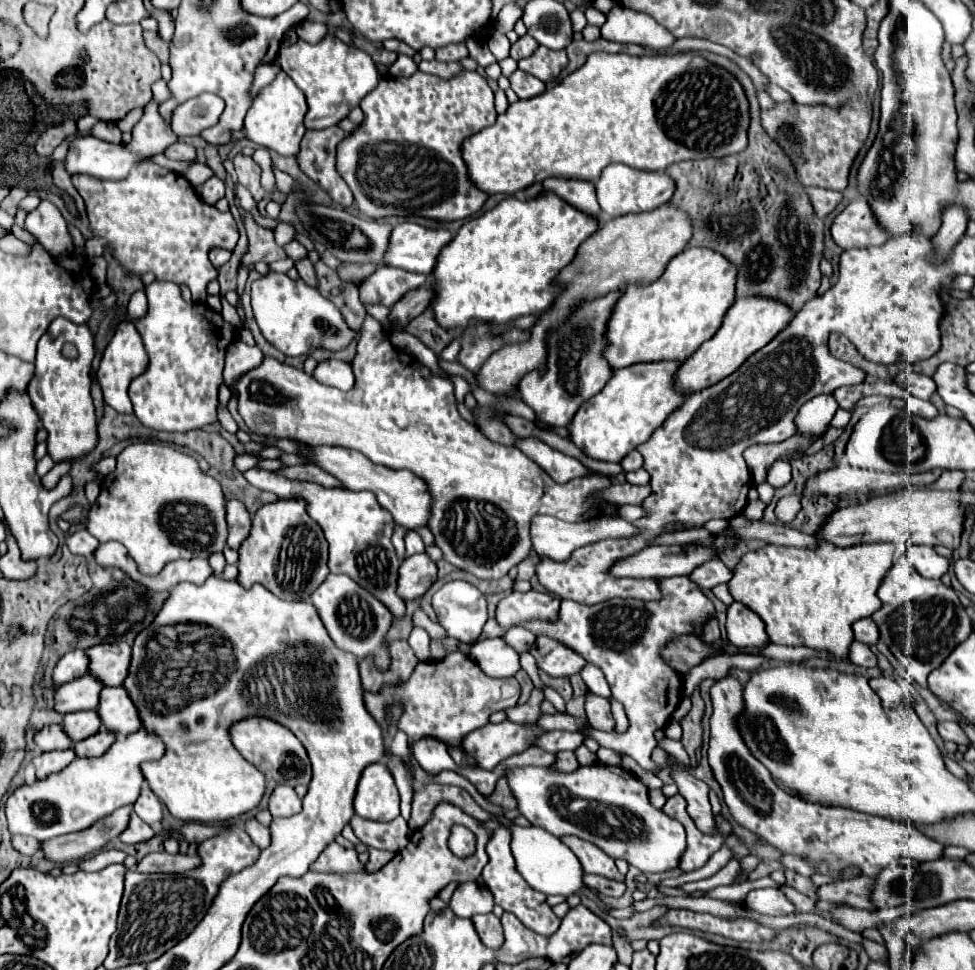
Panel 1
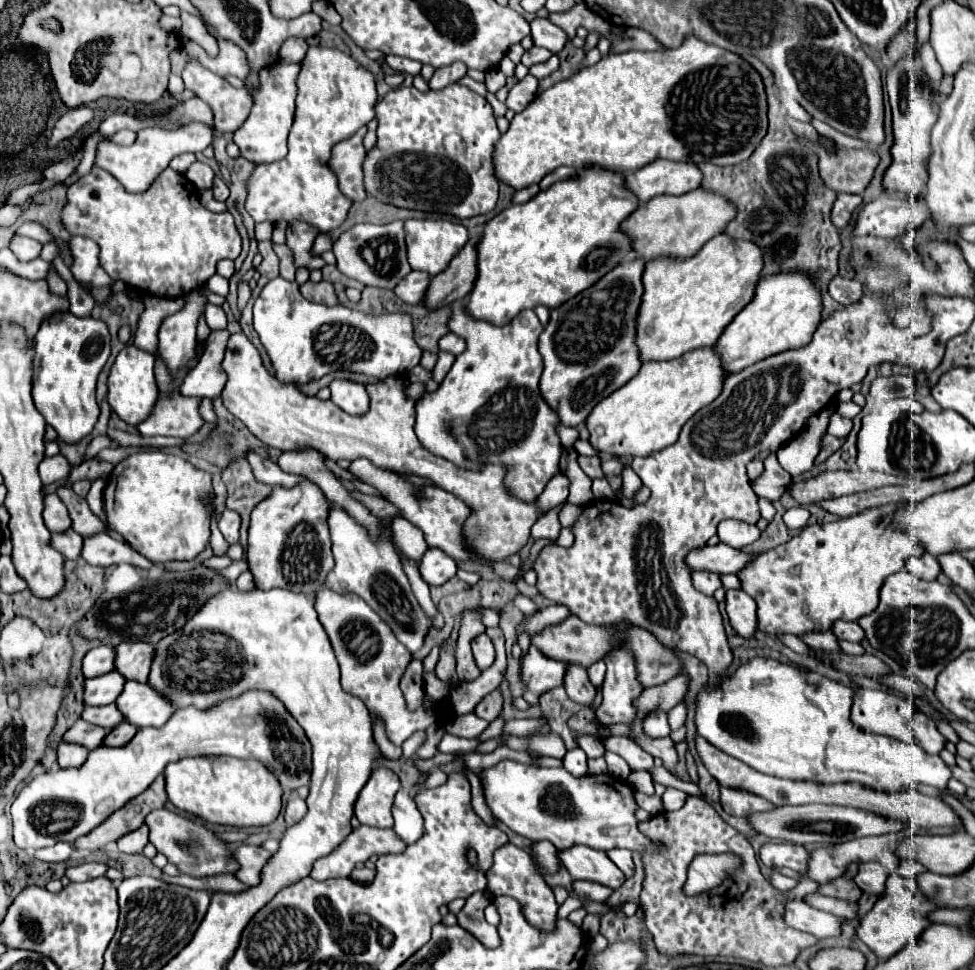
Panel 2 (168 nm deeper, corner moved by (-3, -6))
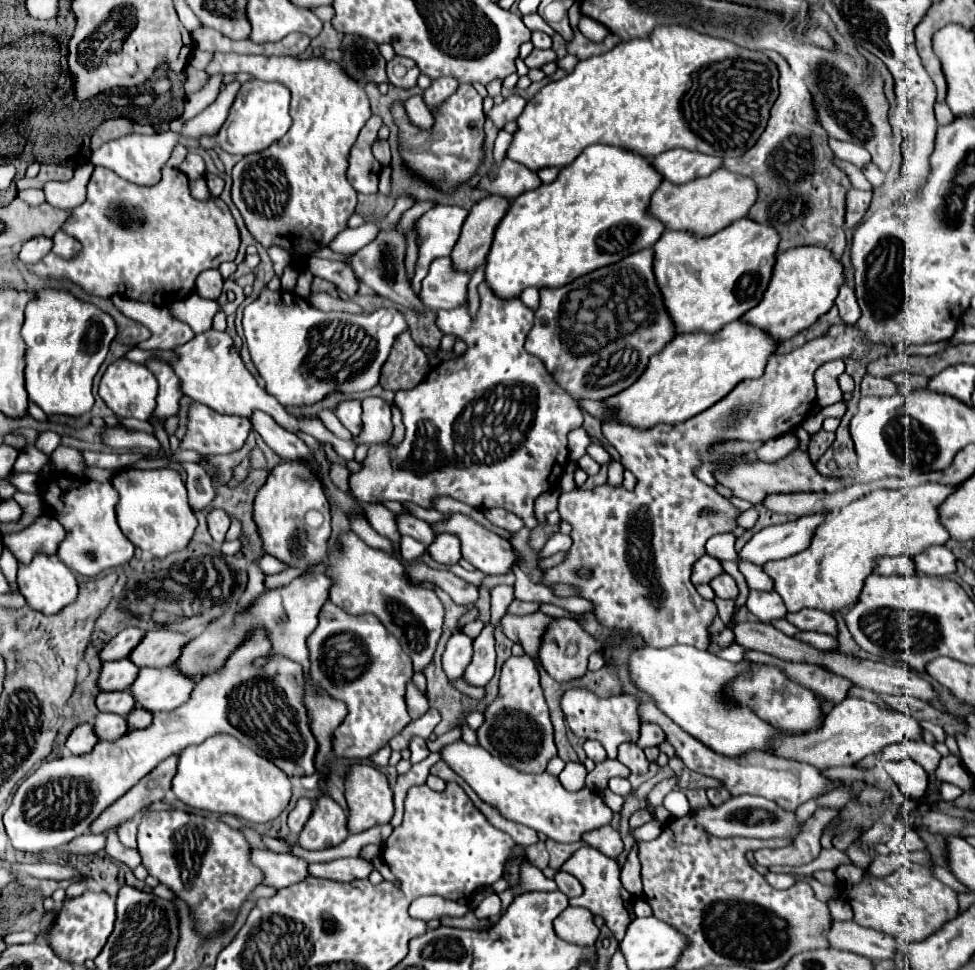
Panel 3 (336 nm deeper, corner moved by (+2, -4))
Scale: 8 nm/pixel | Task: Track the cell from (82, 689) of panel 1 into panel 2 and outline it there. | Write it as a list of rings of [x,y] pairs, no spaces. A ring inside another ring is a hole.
[[[116,669],[106,675],[86,679],[86,689],[84,689],[86,705],[114,703],[118,699],[118,695],[122,693],[124,683],[126,683],[124,675],[120,675]]]

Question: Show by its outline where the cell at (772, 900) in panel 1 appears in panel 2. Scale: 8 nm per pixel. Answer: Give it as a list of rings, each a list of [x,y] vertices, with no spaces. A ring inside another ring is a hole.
[[[790,901],[786,905],[786,923],[798,931],[816,935],[818,939],[838,937],[842,933],[840,919],[836,915],[818,911],[804,901]]]

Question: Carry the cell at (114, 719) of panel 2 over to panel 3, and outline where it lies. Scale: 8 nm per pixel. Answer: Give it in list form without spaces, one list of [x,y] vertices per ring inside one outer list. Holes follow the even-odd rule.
[[[111,691],[111,693],[99,693],[95,699],[95,705],[101,713],[117,713],[125,717],[133,709],[133,697],[129,691]]]

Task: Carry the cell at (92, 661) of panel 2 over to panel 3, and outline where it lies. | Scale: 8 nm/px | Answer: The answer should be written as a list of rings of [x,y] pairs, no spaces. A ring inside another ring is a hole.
[[[125,629],[125,631],[121,631],[117,637],[113,637],[113,639],[101,649],[99,659],[101,659],[103,663],[125,659],[125,657],[131,653],[131,649],[141,641],[143,635],[145,635],[145,631],[141,631],[141,629]]]

